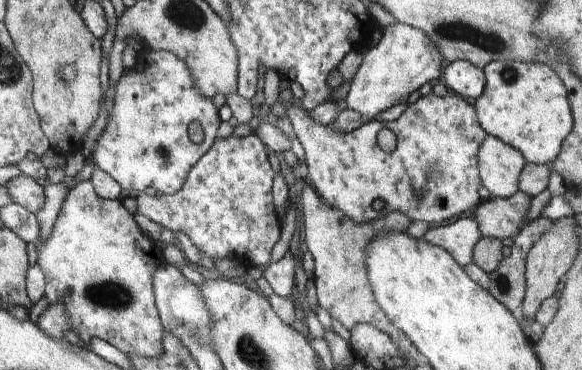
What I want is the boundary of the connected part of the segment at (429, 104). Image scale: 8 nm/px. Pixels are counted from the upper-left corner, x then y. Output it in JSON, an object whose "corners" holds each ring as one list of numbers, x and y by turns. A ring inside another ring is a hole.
{"corners":[[449,91,445,97,439,97,430,93,426,96,421,96,415,103,407,104,407,109,396,120,389,122,372,120,367,124,362,125,362,127,346,133,336,131,332,126,318,123,313,117,310,117,307,110,304,108,297,108,292,105,288,96,288,94,283,94,277,101,281,101,284,105,289,122,294,128,298,141,300,141,302,147,304,148,306,154,305,163,308,167,308,173,313,189,319,193,320,197,324,197,326,203,333,208,343,211,348,217,350,217,350,219,352,219,353,222,364,223,374,221,388,215,389,213,401,211,406,217,409,217,412,222,423,221,426,223,440,223,440,221,448,221,448,219,452,219,452,217,456,217,456,215,462,215,462,213,466,213,466,211,472,211,472,209,476,209,480,203,482,203,482,200,478,195,478,189,482,186,482,182,479,176,477,153,484,141,484,138,487,136,487,133,478,123,475,107,472,106,472,104,468,104,465,98,461,95,455,94,452,91],[384,127,386,129,390,129,390,131,396,135,397,139,396,148,394,151,389,153,384,152,378,146,378,142,376,141,378,131,384,129],[376,199,380,199,380,201,384,203,384,206,379,211,376,211,376,209,372,206,372,203,374,203]]}

